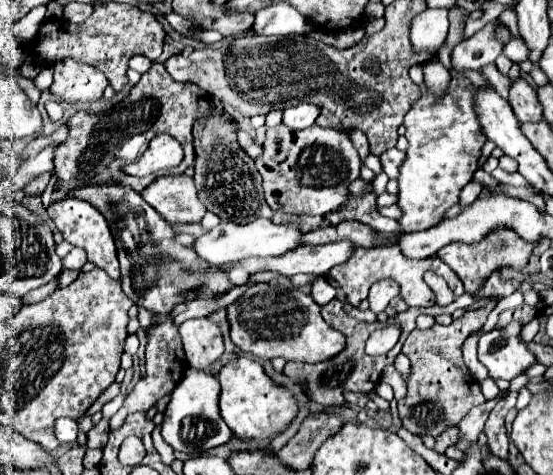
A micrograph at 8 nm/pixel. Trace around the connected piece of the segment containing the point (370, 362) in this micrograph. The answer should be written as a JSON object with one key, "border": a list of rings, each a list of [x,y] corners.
{"border":[[[328,303],[322,307],[322,317],[328,323],[340,323],[340,333],[346,335],[346,349],[324,363],[318,365],[298,365],[298,363],[286,363],[284,367],[284,375],[286,377],[304,377],[304,387],[306,387],[306,395],[310,401],[322,401],[322,407],[332,407],[332,409],[344,409],[346,407],[346,399],[344,399],[344,391],[354,391],[354,393],[370,393],[382,375],[382,369],[388,365],[386,355],[382,357],[370,357],[364,351],[364,343],[370,337],[370,333],[376,329],[376,323],[362,323],[362,321],[354,321],[352,317],[346,317],[346,313],[342,311],[342,303]]]}

